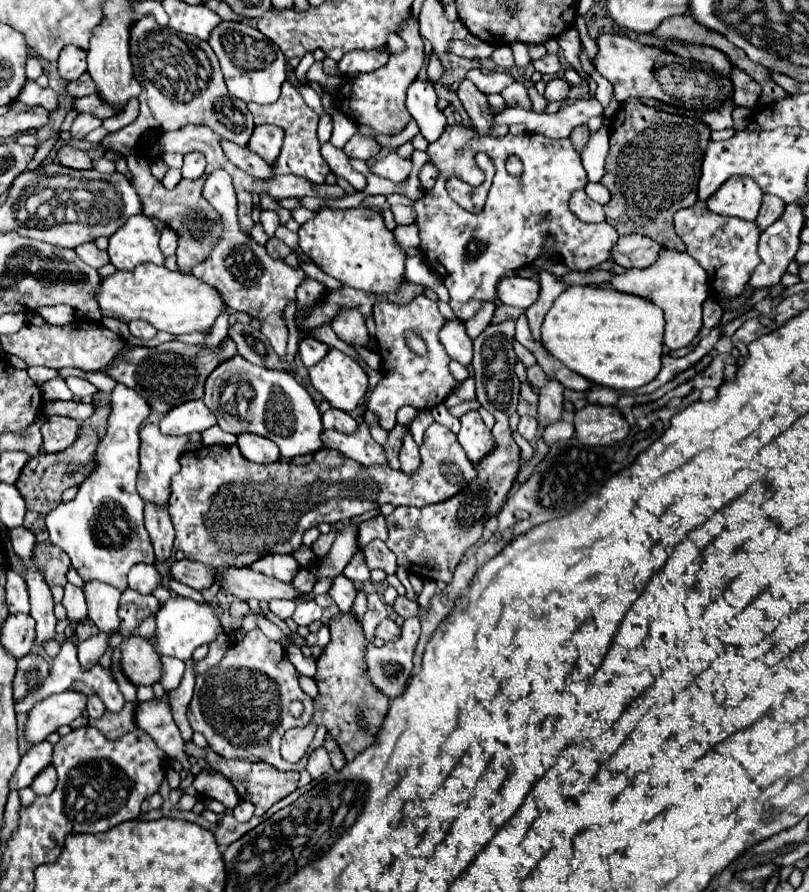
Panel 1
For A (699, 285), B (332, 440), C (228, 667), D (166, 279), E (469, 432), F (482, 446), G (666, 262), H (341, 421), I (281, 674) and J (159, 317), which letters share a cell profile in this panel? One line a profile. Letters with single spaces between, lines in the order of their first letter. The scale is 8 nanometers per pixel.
A G
B
C I
D J
E F
H

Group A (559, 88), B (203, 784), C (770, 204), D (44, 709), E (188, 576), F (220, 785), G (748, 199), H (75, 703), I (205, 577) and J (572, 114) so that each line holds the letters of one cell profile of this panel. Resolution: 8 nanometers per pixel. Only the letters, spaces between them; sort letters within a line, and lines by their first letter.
A
B F
C
D H
E I
G
J

